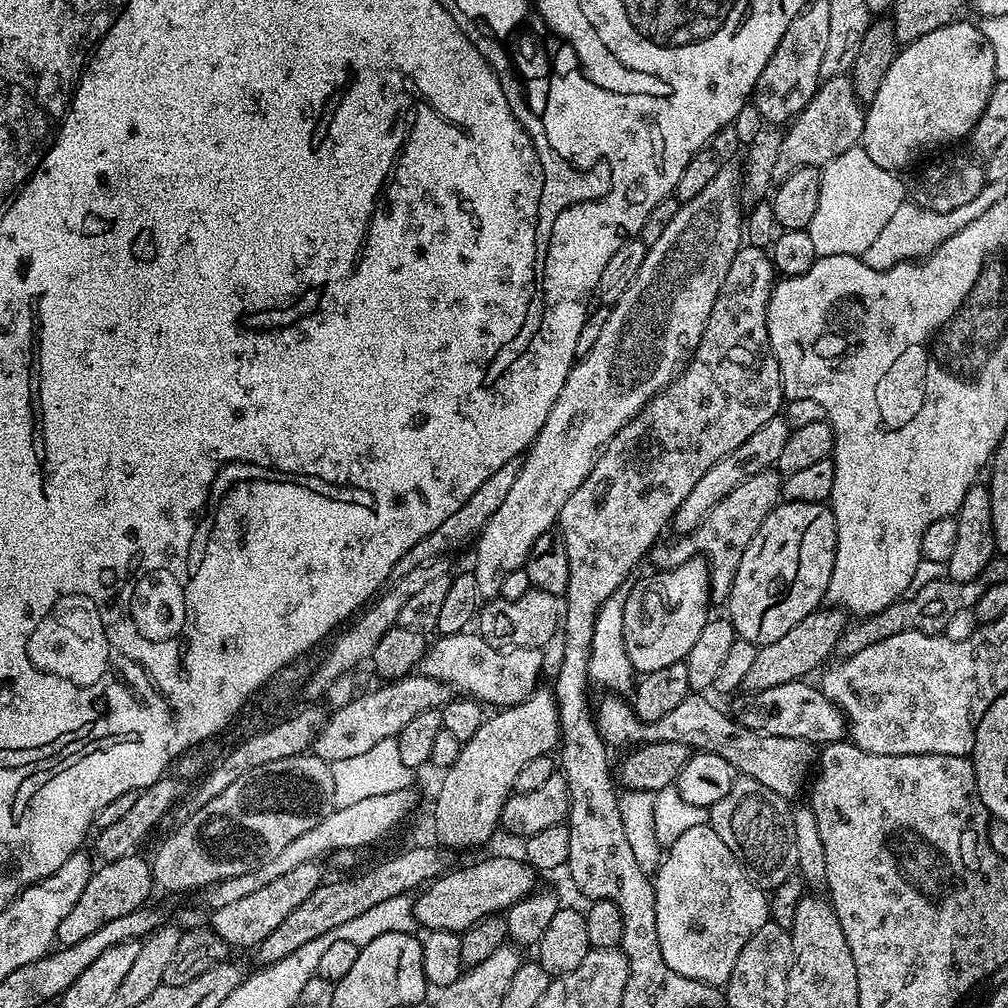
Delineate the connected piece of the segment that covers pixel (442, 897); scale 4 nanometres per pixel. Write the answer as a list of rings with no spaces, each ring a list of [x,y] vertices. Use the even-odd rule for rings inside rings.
[[[492,856],[489,860],[480,860],[457,872],[452,871],[445,871],[415,897],[413,908],[416,923],[421,929],[462,933],[486,916],[503,913],[537,887],[538,876],[534,869],[523,859],[516,857],[515,860],[512,856]]]

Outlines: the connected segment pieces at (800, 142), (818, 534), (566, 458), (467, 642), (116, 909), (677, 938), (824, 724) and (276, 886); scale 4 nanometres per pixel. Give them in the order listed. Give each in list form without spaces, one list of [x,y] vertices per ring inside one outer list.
[[[847,75],[824,80],[810,102],[783,129],[778,159],[774,162],[773,181],[785,180],[791,172],[805,166],[823,166],[838,154],[857,147],[864,135],[865,105],[860,103],[851,79]]]
[[[789,500],[776,508],[758,526],[758,534],[750,538],[742,562],[738,562],[738,574],[734,574],[734,586],[726,601],[727,619],[731,620],[737,637],[757,646],[778,642],[782,634],[789,632],[802,618],[816,611],[825,603],[828,595],[830,574],[834,570],[836,553],[836,523],[831,507],[827,503],[794,502]]]
[[[725,166],[718,174],[714,174],[714,182],[710,182],[710,186],[706,186],[706,190],[702,190],[702,194],[694,194],[694,198],[681,203],[678,214],[674,214],[674,219],[670,221],[670,226],[666,226],[662,238],[658,238],[658,242],[648,245],[648,253],[642,262],[642,267],[638,269],[638,274],[634,274],[634,282],[630,282],[630,286],[626,286],[626,294],[622,294],[622,298],[618,298],[618,302],[608,308],[606,326],[602,326],[602,334],[598,334],[598,342],[594,342],[590,354],[579,357],[572,365],[570,374],[562,386],[562,394],[558,394],[558,402],[554,402],[542,430],[536,435],[536,441],[520,460],[520,469],[516,475],[514,486],[510,486],[510,491],[506,494],[502,506],[498,506],[498,510],[494,510],[494,514],[488,519],[486,526],[474,541],[474,549],[476,548],[474,571],[481,601],[487,602],[499,597],[502,582],[506,582],[506,578],[514,570],[524,567],[534,542],[538,538],[542,538],[542,534],[553,531],[554,525],[560,519],[562,506],[566,506],[566,498],[570,498],[570,494],[574,494],[574,490],[578,490],[578,486],[582,486],[582,482],[586,482],[586,478],[596,465],[596,458],[603,452],[605,444],[609,444],[618,434],[618,430],[622,430],[622,426],[626,426],[626,422],[633,420],[644,409],[646,402],[654,399],[676,377],[691,357],[692,351],[698,346],[698,342],[702,338],[702,330],[706,330],[706,322],[710,318],[714,298],[718,298],[718,290],[722,290],[722,282],[726,282],[726,270],[730,270],[730,262],[734,262],[734,258],[740,253],[742,247],[742,176],[737,169],[736,172],[734,169],[735,167]]]
[[[465,630],[453,636],[440,636],[431,641],[424,653],[419,671],[425,676],[441,680],[460,694],[467,694],[493,709],[509,708],[535,692],[541,683],[545,653],[539,648],[495,648],[475,631]]]
[[[140,854],[101,863],[93,871],[90,882],[86,882],[86,890],[82,890],[78,902],[74,902],[74,907],[59,924],[56,944],[69,948],[82,942],[82,938],[90,938],[90,934],[94,934],[94,930],[102,930],[106,922],[114,922],[114,918],[122,918],[122,914],[130,914],[145,907],[149,903],[148,895],[151,892],[154,892],[152,866],[145,857],[143,860]]]
[[[711,823],[691,827],[666,848],[660,866],[654,873],[654,883],[658,946],[662,946],[662,958],[666,966],[670,966],[670,970],[678,970],[678,974],[683,974],[685,978],[694,978],[703,984],[727,985],[734,962],[738,962],[738,954],[742,954],[742,946],[746,946],[746,942],[750,942],[750,938],[754,938],[762,926],[770,923],[769,897],[765,889],[748,875],[730,846],[718,838]]]
[[[795,680],[786,682],[782,686],[770,686],[770,690],[761,692],[745,691],[744,696],[735,697],[737,700],[733,702],[732,708],[730,707],[730,715],[742,726],[746,726],[746,730],[754,730],[758,734],[770,734],[774,738],[802,738],[817,746],[833,744],[836,740],[845,739],[848,721],[844,718],[844,711],[833,700],[826,698],[826,694],[817,685],[815,688],[814,685],[808,683],[812,682]]]
[[[316,862],[294,866],[294,870],[281,874],[276,881],[262,886],[262,890],[254,890],[254,894],[248,895],[247,898],[215,909],[211,913],[212,931],[218,933],[230,946],[236,947],[237,944],[240,948],[255,949],[292,911],[298,910],[298,906],[302,906],[302,902],[306,902],[306,898],[310,898],[310,894],[314,894],[320,884],[325,883],[326,875],[324,876],[320,866]]]

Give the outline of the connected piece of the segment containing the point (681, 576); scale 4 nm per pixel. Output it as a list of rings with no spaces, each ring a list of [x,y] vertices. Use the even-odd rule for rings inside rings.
[[[694,556],[682,562],[682,566],[677,568],[656,570],[653,573],[653,576],[648,576],[628,588],[626,610],[622,614],[622,634],[626,638],[626,654],[630,658],[633,669],[640,674],[663,670],[665,666],[674,666],[674,662],[684,661],[690,654],[698,633],[702,631],[702,626],[706,626],[706,622],[710,619],[708,562],[703,556]]]

